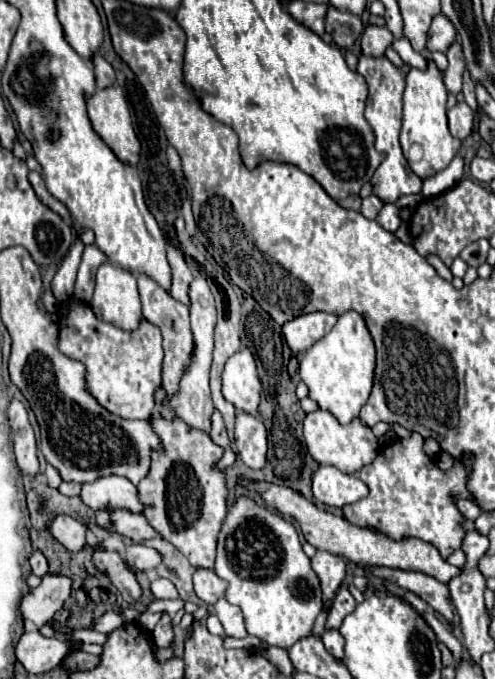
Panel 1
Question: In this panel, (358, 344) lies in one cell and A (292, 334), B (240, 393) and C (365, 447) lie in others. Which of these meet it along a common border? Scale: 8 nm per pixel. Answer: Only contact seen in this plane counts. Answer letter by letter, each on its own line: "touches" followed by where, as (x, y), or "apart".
A: touches (323, 336)
B: apart
C: touches (336, 418)

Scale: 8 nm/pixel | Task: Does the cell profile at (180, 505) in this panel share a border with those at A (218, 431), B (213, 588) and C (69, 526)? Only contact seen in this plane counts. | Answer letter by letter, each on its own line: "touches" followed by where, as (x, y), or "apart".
A: touches (215, 442)
B: touches (205, 568)
C: apart

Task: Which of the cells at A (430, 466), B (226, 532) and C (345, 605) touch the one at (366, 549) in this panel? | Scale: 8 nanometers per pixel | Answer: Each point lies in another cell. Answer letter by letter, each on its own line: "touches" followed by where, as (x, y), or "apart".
A: touches (416, 538)
B: touches (276, 511)
C: apart

